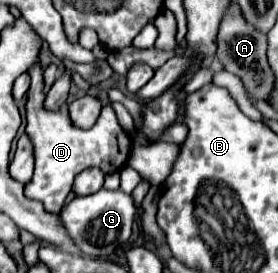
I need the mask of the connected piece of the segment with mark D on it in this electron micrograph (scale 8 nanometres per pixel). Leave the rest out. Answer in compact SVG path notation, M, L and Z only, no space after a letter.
M34 64L28 70L28 74L32 76L32 84L30 84L28 102L26 102L26 120L28 120L26 134L30 136L30 140L34 140L36 168L30 184L24 186L24 196L32 200L40 200L48 212L60 214L60 210L64 208L64 200L72 190L72 182L76 174L86 168L100 168L104 174L120 172L128 164L132 140L118 124L116 112L110 104L102 106L102 112L94 122L94 126L86 130L72 124L68 106L62 106L60 110L46 110L42 68Z

